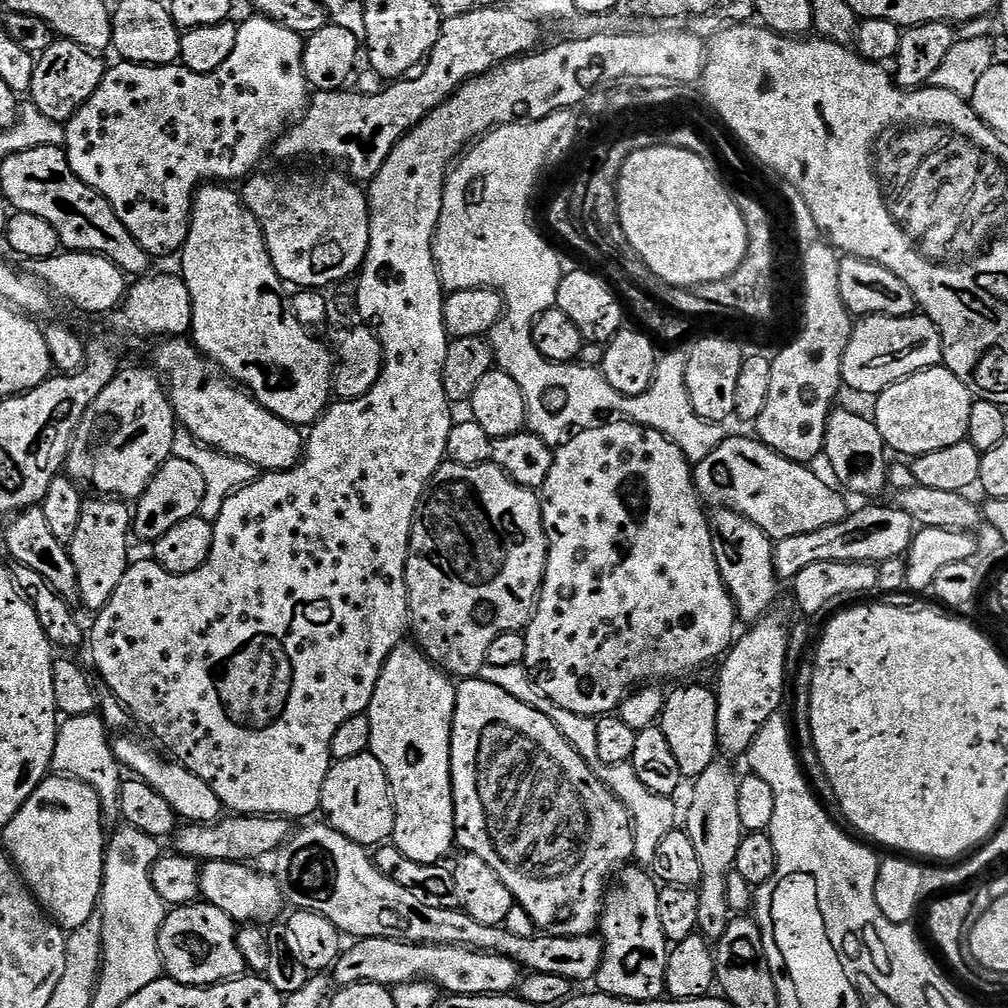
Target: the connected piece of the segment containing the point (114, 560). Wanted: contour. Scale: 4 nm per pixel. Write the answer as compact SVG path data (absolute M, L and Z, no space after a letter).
M92 498L83 501L82 512L78 518L78 528L74 530L72 543L67 545L67 550L72 556L74 570L78 574L78 590L80 591L79 603L85 604L92 614L103 610L118 582L122 582L122 574L126 574L130 563L128 557L128 532L130 536L130 520L116 513L117 501L112 498Z

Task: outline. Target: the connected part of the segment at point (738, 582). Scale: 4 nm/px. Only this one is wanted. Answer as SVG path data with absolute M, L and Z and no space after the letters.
M725 508L715 509L711 513L710 523L714 542L714 558L718 562L722 582L736 607L737 617L741 621L748 620L747 622L761 620L778 600L776 597L778 581L772 557L774 542L763 530L754 526L754 522L750 522L750 518L742 518L742 514Z

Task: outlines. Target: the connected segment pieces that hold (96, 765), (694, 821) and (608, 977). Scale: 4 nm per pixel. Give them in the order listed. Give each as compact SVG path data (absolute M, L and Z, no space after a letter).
M99 715L69 716L59 721L54 738L51 771L58 776L70 776L73 780L86 782L86 786L90 786L94 790L94 794L98 794L100 813L104 816L105 821L112 822L112 820L121 819L122 765L116 759L112 749L109 729Z
M716 759L706 770L706 774L695 777L692 788L692 801L688 804L688 825L686 831L690 842L694 842L694 851L698 853L698 862L702 862L702 878L698 885L698 932L705 940L715 942L726 934L728 921L733 919L734 913L726 902L726 878L733 875L738 846L742 842L745 831L742 821L738 818L738 772L735 772L723 759Z
M640 866L623 869L624 888L609 887L606 892L606 911L601 915L598 925L599 935L604 941L604 957L596 972L595 987L606 996L617 996L620 1000L659 1000L665 995L666 966L670 941L662 930L662 914L658 910L661 885L654 879L651 871Z

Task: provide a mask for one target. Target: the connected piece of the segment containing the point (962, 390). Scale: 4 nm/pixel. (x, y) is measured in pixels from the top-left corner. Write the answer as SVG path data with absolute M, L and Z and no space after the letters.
M943 366L927 368L918 374L908 376L905 380L898 381L897 384L890 385L885 392L875 397L874 421L887 447L893 453L894 451L901 452L904 455L901 457L915 458L922 454L930 454L934 450L946 450L946 446L954 446L966 439L973 399L972 391L948 368Z

